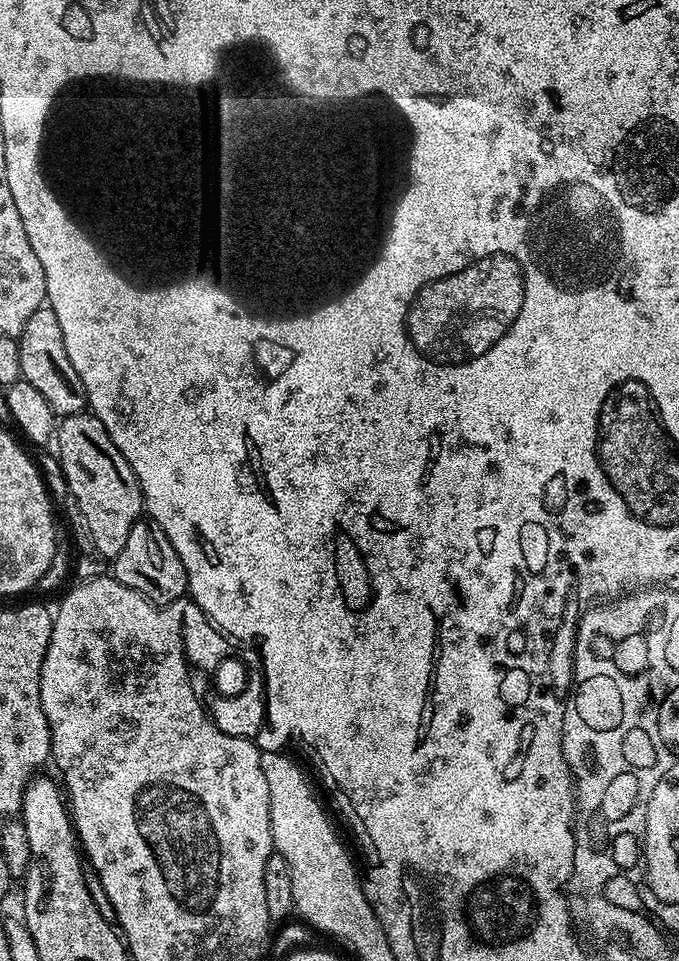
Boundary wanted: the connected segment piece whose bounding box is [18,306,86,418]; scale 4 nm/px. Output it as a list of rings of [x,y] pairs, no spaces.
[[[47,306],[34,310],[29,321],[18,337],[20,346],[20,375],[30,386],[36,387],[50,402],[57,417],[72,416],[75,412],[85,411],[84,387],[82,378],[78,378],[78,370],[70,366],[70,358],[66,358],[66,346],[62,342],[62,329],[58,327],[58,317],[54,310]]]

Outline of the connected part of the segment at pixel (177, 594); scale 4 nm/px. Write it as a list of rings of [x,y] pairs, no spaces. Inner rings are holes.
[[[151,518],[137,520],[126,538],[126,546],[122,546],[122,554],[116,556],[114,567],[115,580],[142,594],[151,604],[172,604],[188,592],[188,575],[178,554],[174,546],[170,546],[170,538],[166,538],[164,531]]]

